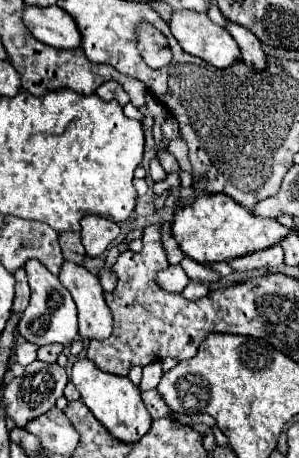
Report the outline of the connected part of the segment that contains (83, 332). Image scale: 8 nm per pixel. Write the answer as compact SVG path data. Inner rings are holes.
M64 262L58 280L72 294L78 308L78 336L82 340L98 340L98 332L112 328L112 316L104 302L104 292L94 274L84 266Z

